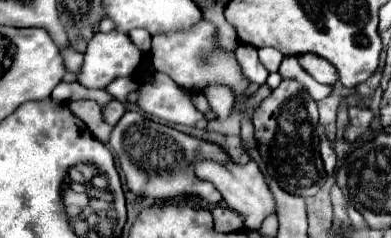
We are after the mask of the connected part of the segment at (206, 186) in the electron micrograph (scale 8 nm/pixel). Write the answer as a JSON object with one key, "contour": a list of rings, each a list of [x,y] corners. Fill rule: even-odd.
{"contour":[[[126,111],[126,115],[116,123],[112,131],[112,141],[108,141],[114,155],[120,161],[120,169],[126,177],[128,189],[136,197],[150,197],[150,199],[172,199],[180,195],[198,195],[210,205],[220,201],[218,189],[210,181],[198,179],[194,175],[194,165],[200,159],[212,159],[216,163],[230,163],[232,159],[228,153],[210,141],[180,133],[168,125],[156,123],[146,119],[140,111]]]}

